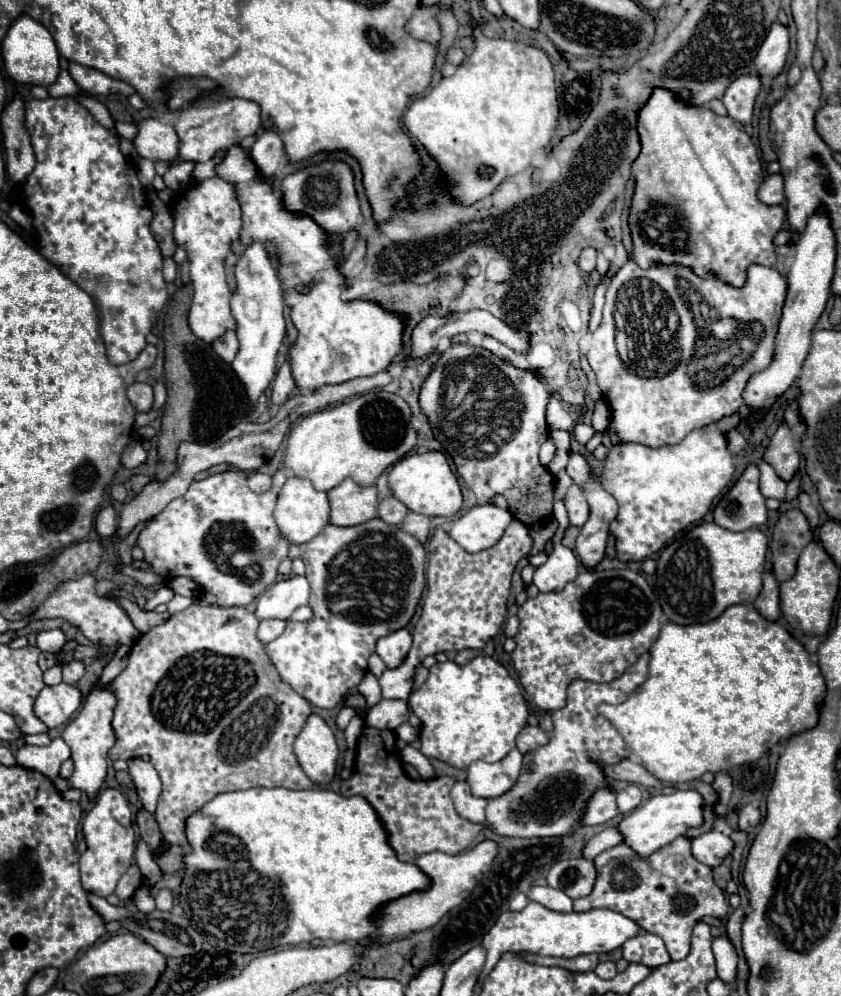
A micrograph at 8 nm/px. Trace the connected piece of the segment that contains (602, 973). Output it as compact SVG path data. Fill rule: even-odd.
M605 961L605 963L599 963L595 967L595 973L601 977L601 979L613 979L617 975L617 969L615 969L615 963L613 961Z

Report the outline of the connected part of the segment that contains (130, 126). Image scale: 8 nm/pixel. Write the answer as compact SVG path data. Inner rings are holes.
M115 121L115 129L121 137L125 137L127 141L133 141L135 139L135 133L137 133L137 125L135 123L123 123L123 121Z

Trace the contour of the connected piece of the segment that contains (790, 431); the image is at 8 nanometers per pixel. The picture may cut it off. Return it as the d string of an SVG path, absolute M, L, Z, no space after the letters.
M797 399L789 403L785 409L783 421L775 435L771 437L769 449L765 451L765 461L777 471L777 475L785 481L793 477L793 473L799 469L801 463L801 453L799 453L799 441L801 435L805 433L807 425L803 425L803 419L799 417L799 407Z

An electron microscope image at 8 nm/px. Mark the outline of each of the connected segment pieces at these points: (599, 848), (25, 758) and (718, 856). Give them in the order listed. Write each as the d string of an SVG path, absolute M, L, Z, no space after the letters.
M613 827L603 829L603 831L597 833L593 839L587 841L587 849L583 849L583 857L591 861L591 859L595 859L599 853L603 853L603 851L619 845L621 841L623 841L623 837L621 837L621 833L619 833L617 829L613 829Z
M55 737L47 747L23 745L15 755L15 759L21 767L35 769L49 779L55 779L59 775L61 763L69 757L71 757L71 749L67 747L67 743L61 737Z
M715 829L691 839L693 857L707 867L717 867L731 853L731 849L733 841Z

